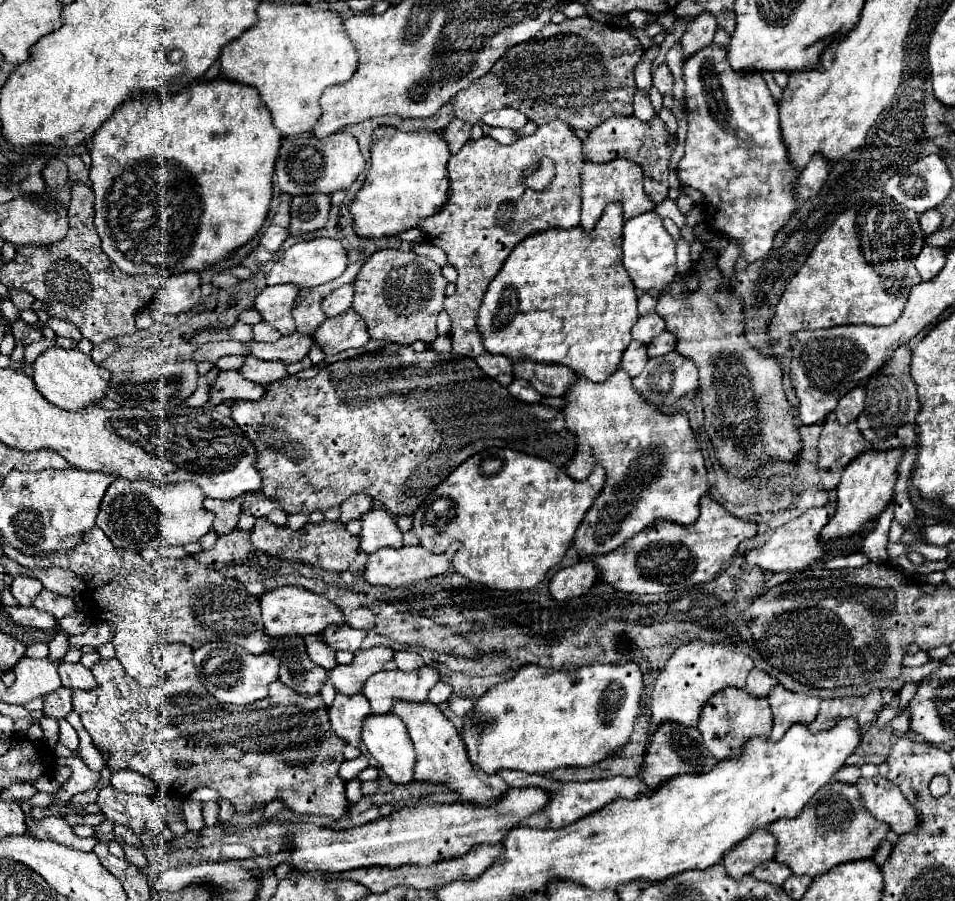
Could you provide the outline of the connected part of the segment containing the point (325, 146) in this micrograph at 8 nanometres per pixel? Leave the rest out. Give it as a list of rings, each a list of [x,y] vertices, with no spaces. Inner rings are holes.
[[[338,131],[324,139],[316,139],[316,137],[284,139],[274,169],[276,169],[276,181],[280,191],[288,195],[312,195],[312,193],[332,195],[336,191],[350,189],[350,185],[358,179],[364,167],[366,161],[358,149],[358,141],[350,133]],[[312,149],[320,153],[312,153]],[[324,161],[326,161],[326,173],[324,173]]]

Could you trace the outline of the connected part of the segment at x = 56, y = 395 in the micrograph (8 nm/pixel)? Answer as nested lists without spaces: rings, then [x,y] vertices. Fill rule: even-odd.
[[[54,345],[44,353],[40,353],[38,359],[34,361],[32,379],[38,393],[42,393],[46,401],[50,401],[56,407],[74,411],[74,409],[90,407],[94,401],[104,397],[104,391],[110,381],[110,371],[104,367],[98,367],[92,361],[92,357],[82,353],[80,349],[62,349]]]

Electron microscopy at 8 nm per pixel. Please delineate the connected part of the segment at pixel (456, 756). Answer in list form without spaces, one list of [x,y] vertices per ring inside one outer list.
[[[394,701],[392,713],[396,713],[404,721],[404,725],[408,727],[408,735],[414,743],[416,751],[414,779],[448,783],[454,791],[460,793],[464,803],[486,805],[498,799],[504,791],[508,791],[508,785],[498,775],[490,777],[488,773],[482,773],[478,765],[470,765],[470,759],[466,757],[466,747],[462,745],[462,737],[458,735],[452,721],[448,721],[436,705],[430,705],[428,701],[422,705],[414,705],[410,701]]]

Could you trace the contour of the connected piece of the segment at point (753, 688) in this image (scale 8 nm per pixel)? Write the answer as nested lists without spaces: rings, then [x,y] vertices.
[[[754,667],[754,669],[750,671],[748,681],[746,681],[746,689],[748,689],[754,697],[762,697],[762,695],[768,695],[768,691],[774,687],[774,683],[778,683],[776,677],[772,677],[772,675],[764,673],[762,669],[756,669],[756,667]]]

